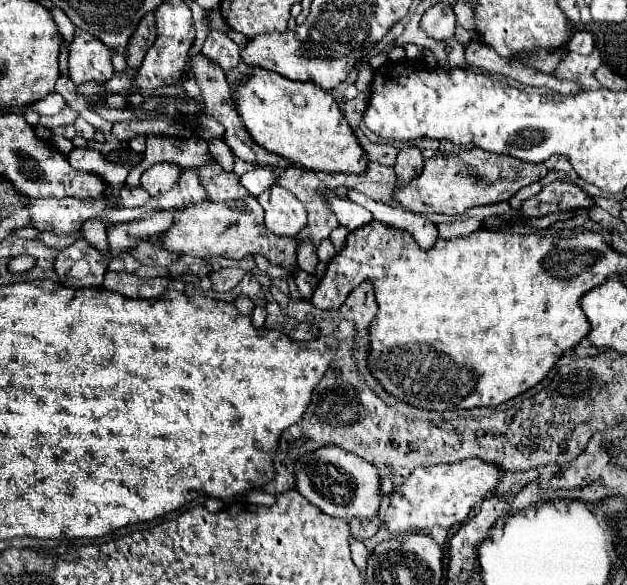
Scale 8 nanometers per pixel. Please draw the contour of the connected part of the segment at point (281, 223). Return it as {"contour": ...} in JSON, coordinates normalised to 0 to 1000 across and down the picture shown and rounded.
{"contour":[[[439,315],[410,335],[423,359],[423,386],[442,403],[474,403],[490,386],[490,359],[458,321]]]}

